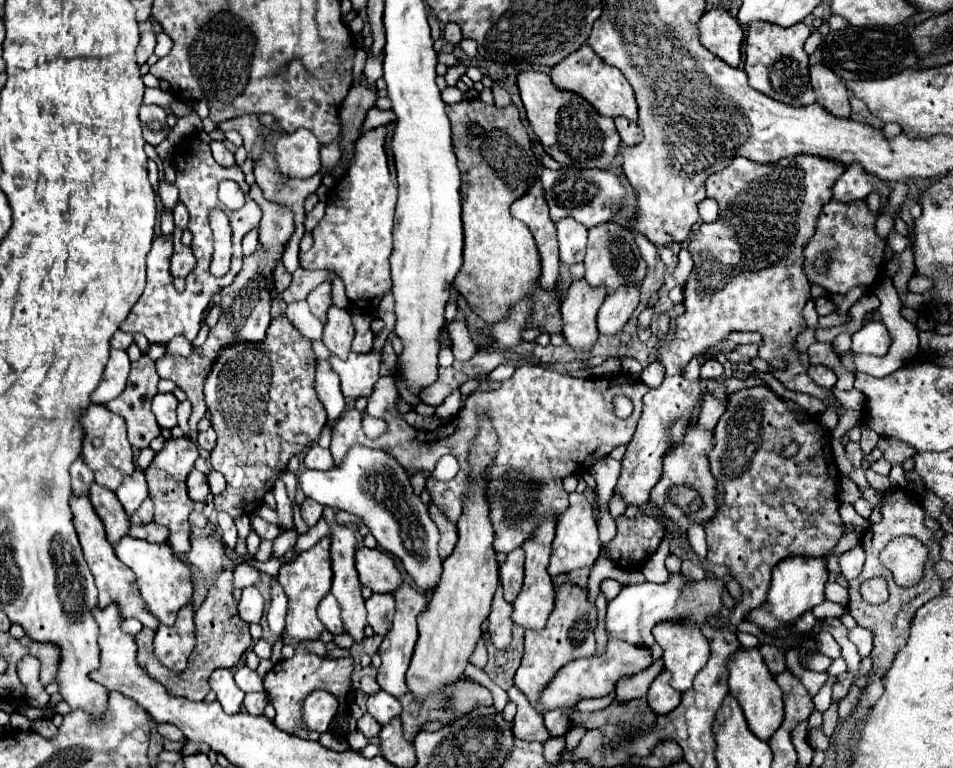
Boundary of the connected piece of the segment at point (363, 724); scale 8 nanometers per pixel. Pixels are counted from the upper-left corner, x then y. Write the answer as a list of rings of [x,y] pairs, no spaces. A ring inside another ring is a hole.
[[[363,714],[359,720],[357,720],[357,730],[361,730],[365,736],[377,736],[381,732],[381,724],[371,716],[371,714]]]

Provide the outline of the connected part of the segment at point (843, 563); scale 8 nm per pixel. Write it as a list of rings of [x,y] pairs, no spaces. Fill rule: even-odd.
[[[855,546],[853,550],[845,552],[839,560],[839,566],[841,566],[841,574],[847,578],[847,580],[855,580],[861,570],[863,570],[863,562],[865,562],[865,552],[861,546]]]

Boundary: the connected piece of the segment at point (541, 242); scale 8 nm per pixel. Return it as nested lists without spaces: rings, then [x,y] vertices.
[[[535,182],[535,186],[511,206],[511,214],[531,230],[537,242],[537,250],[541,256],[539,288],[553,290],[559,278],[559,250],[555,224],[549,218],[547,202],[543,198],[543,188],[539,186],[539,182]]]

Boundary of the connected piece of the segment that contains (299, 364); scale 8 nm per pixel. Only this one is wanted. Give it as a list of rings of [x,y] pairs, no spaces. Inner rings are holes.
[[[285,316],[271,320],[265,340],[233,342],[219,350],[219,356],[205,378],[205,402],[211,414],[211,424],[217,432],[217,446],[211,450],[211,466],[223,472],[227,480],[227,488],[213,496],[215,510],[223,510],[233,518],[259,510],[263,506],[263,496],[273,488],[277,472],[285,470],[291,456],[319,440],[327,414],[313,388],[315,364],[317,358],[311,350],[311,340],[305,338]]]

